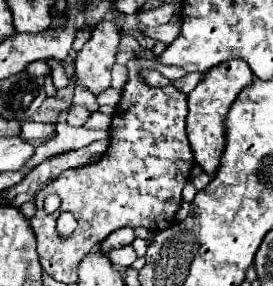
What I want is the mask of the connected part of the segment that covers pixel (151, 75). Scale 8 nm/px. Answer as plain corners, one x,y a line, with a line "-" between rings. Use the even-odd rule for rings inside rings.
140,70
140,78
148,84
148,86
166,86
166,84
170,84
160,72
156,72
156,70

